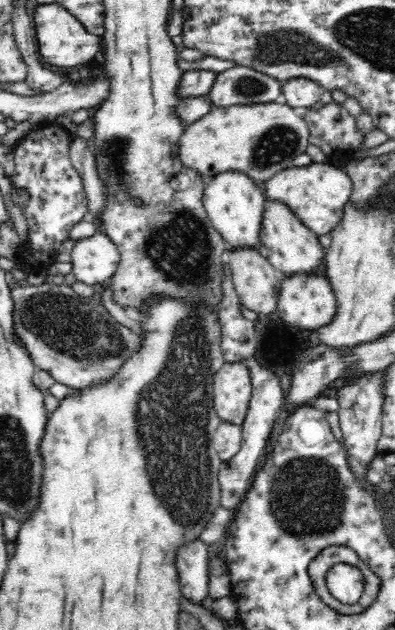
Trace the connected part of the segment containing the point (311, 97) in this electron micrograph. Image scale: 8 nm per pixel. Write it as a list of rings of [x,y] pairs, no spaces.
[[[293,78],[282,83],[281,91],[287,105],[300,111],[321,102],[321,95],[326,90],[318,82],[307,78]]]

